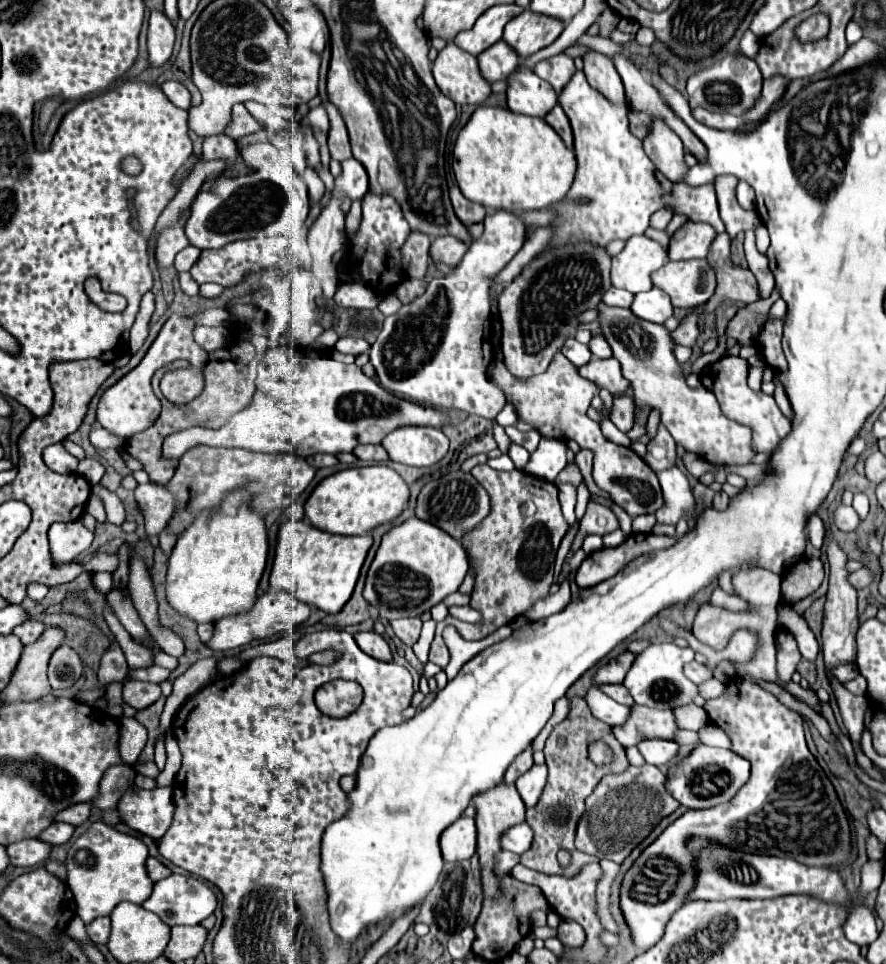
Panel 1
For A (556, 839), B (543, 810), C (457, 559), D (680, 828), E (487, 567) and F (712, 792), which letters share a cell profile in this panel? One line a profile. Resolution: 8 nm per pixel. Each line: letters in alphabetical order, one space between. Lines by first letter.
A B
C
D
E
F

